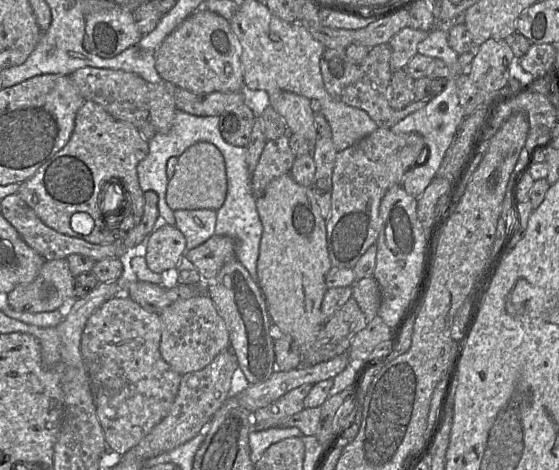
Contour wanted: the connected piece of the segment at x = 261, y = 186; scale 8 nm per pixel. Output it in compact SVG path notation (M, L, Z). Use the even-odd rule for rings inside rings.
M289 133L275 140L267 140L259 162L251 174L255 198L257 199L264 193L272 180L290 173L295 159L289 145Z

